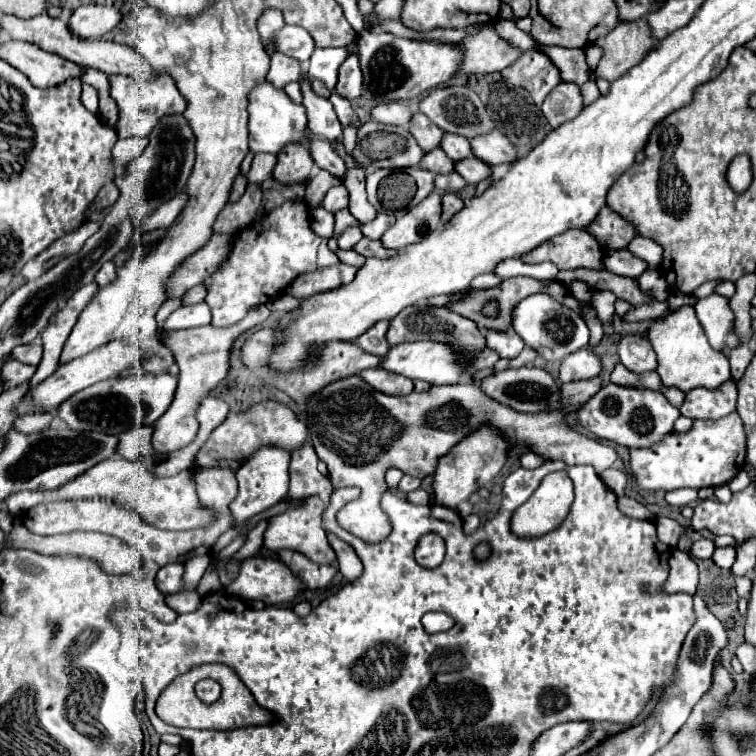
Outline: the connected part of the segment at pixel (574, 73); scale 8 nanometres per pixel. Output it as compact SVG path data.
M541 46L543 52L553 60L553 64L561 72L561 82L575 82L581 86L585 80L589 80L589 68L585 64L585 52L583 50L567 50L557 46Z

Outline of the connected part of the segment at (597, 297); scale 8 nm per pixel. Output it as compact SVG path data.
M596 291L591 299L593 307L596 309L598 317L602 321L603 330L607 335L612 334L613 332L613 323L611 320L615 315L615 302L617 297L613 292L605 291Z

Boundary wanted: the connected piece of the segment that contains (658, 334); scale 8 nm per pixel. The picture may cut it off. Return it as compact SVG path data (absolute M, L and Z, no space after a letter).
M691 306L679 308L677 312L669 314L665 320L655 320L649 332L649 342L657 352L657 360L659 360L657 372L665 386L677 386L683 392L689 392L697 386L715 390L723 382L731 380L731 368L727 356L711 348L705 330L699 324L695 310Z

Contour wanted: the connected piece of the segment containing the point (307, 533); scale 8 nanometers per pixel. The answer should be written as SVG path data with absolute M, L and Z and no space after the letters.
M311 496L305 500L305 506L297 506L297 508L289 508L283 514L275 516L269 520L269 528L265 530L265 542L263 546L269 552L277 552L281 548L293 548L305 556L309 556L311 560L317 560L317 564L333 564L335 562L335 550L331 548L325 532L321 527L321 515L324 510L322 500L317 496Z

